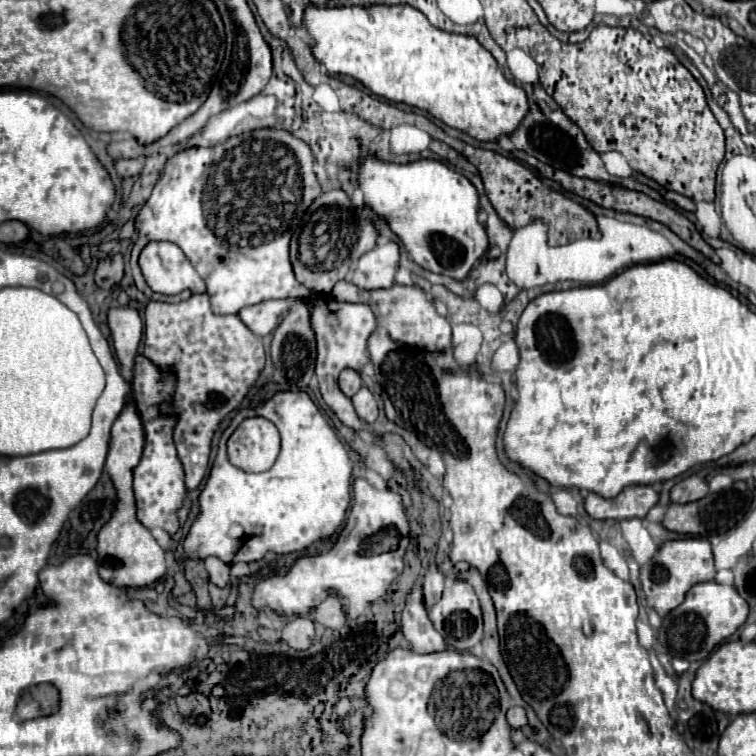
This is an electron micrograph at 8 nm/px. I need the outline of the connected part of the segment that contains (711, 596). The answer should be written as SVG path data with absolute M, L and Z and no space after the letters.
M715 581L697 583L693 589L689 589L685 601L663 619L663 627L659 629L657 639L673 657L703 661L721 641L731 637L745 623L747 615L749 605L733 585L721 585Z

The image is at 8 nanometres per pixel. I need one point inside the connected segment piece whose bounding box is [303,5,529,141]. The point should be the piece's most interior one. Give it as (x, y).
(394, 51)

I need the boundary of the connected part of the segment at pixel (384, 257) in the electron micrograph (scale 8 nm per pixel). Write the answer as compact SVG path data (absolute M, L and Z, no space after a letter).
M389 241L387 245L377 245L359 259L353 283L361 289L385 289L393 285L401 259L399 245Z

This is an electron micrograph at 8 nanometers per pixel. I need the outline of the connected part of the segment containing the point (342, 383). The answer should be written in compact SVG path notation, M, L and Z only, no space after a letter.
M343 369L339 375L339 387L347 397L353 397L361 389L363 381L361 375L355 369Z

